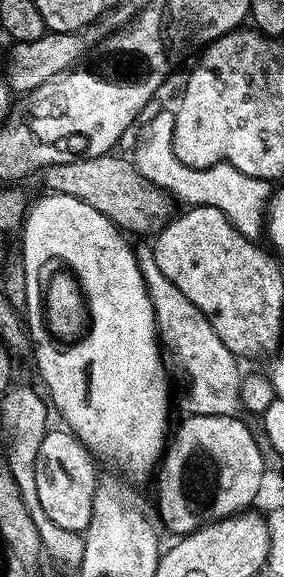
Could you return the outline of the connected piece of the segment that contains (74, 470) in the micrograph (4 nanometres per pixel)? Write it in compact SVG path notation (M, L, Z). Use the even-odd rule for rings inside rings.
M47 429L44 440L40 440L40 452L36 452L36 496L40 496L40 508L44 508L52 524L77 534L88 528L100 477L100 470L94 465L94 455L73 432Z

